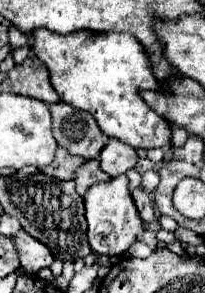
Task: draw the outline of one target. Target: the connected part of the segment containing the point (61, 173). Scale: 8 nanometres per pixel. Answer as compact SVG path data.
M60 147L60 149L56 151L56 159L54 159L54 163L48 165L48 167L44 167L42 171L44 171L46 175L56 177L56 179L68 181L68 179L74 179L76 169L78 169L80 165L84 165L84 163L86 163L86 161L84 161L82 157L72 157L72 155L68 153L68 149Z

